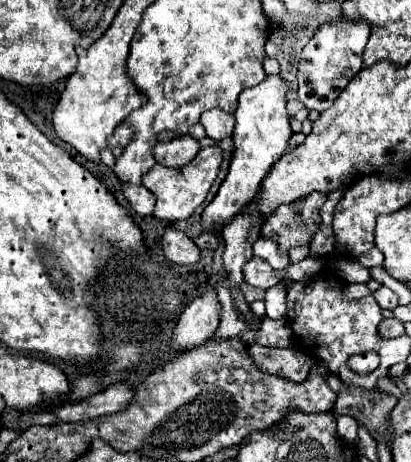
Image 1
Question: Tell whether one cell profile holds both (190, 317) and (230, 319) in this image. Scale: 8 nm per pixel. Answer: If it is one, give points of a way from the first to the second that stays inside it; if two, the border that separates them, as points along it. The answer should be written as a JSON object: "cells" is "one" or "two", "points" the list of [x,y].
{"cells":"two","points":[[214,286],[216,289],[218,299],[222,304],[222,316],[220,326],[218,327],[218,330],[216,331],[214,338]]}

